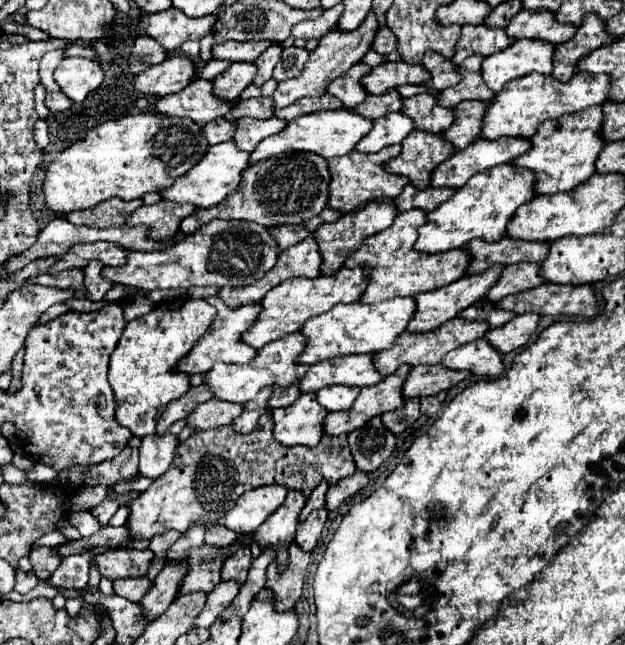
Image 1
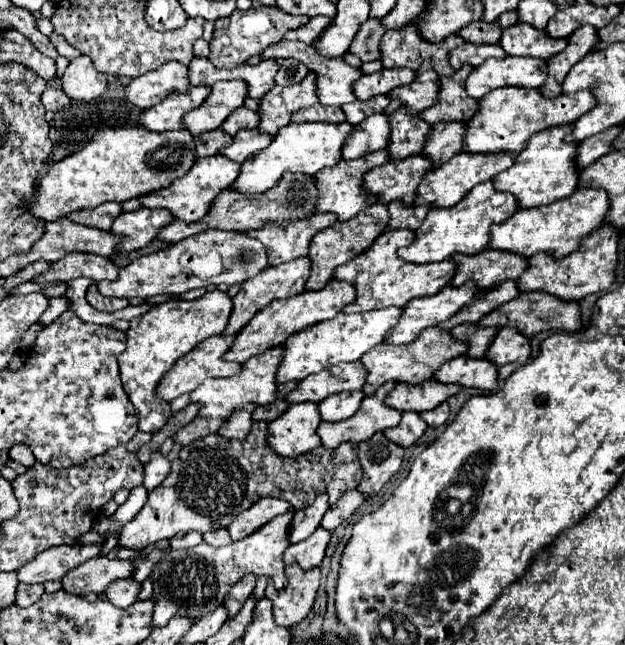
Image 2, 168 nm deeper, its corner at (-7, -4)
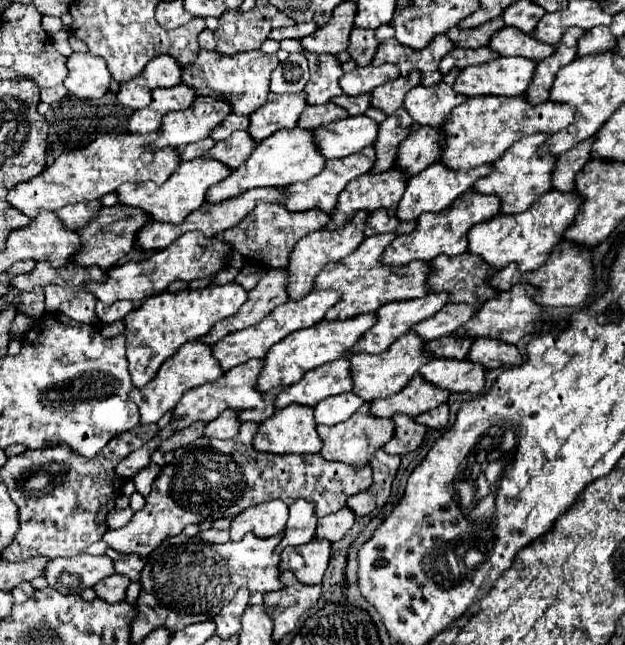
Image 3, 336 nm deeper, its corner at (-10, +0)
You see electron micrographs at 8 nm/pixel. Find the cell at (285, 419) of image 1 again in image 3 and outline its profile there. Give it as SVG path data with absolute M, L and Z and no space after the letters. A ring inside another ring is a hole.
M288 405L260 423L252 441L254 449L266 453L318 453L322 441L316 433L314 409L306 405Z

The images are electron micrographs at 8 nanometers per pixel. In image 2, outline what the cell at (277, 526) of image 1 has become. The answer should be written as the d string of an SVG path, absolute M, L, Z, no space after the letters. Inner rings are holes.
M293 509L285 515L275 517L263 529L257 529L249 537L235 541L225 547L211 547L207 543L201 543L191 549L173 549L169 555L165 555L151 571L153 581L153 627L163 627L171 617L189 617L189 619L201 619L207 613L215 611L229 589L239 581L241 577L253 573L257 577L265 575L273 579L275 589L283 589L287 585L285 579L285 565L281 561L283 551L287 549L289 541L289 525L293 519Z

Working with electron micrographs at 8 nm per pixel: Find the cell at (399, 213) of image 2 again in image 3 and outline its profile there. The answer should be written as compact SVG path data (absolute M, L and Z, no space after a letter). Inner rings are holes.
M378 209L374 213L370 213L364 235L378 235L378 233L396 233L396 235L404 235L404 233L412 233L416 227L416 221L400 221L396 215L390 215L388 209Z

